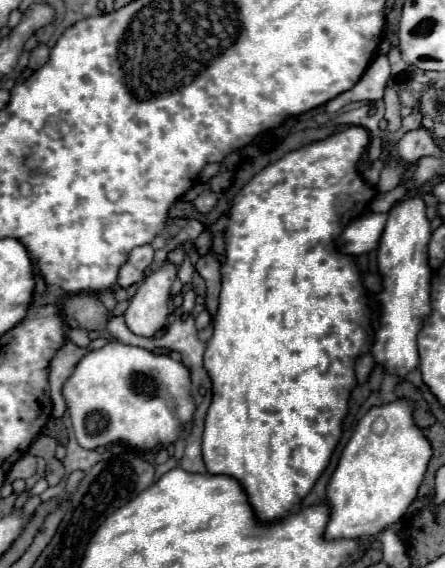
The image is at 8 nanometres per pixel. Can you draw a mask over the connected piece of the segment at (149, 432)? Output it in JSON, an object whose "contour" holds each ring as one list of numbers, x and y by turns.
{"contour":[[117,340,107,342,99,350,87,352,79,360,75,372,69,376,69,380,63,386,63,396,73,422,75,438,79,446,83,446,85,450,95,450,99,446,109,446,115,442,125,442,139,450,153,450,157,446,167,448,175,444,179,438,189,436,193,426,193,416,195,416,193,380,189,368,183,362]]}

